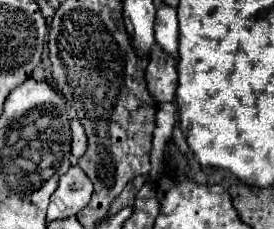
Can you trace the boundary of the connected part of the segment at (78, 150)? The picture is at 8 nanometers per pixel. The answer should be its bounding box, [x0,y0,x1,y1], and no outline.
[70,116,88,158]

